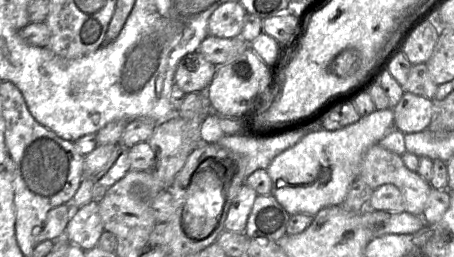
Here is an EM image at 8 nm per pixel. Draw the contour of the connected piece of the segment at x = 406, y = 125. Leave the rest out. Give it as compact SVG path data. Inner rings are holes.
M405 91L398 104L393 108L394 127L405 134L428 129L436 104L433 99Z

